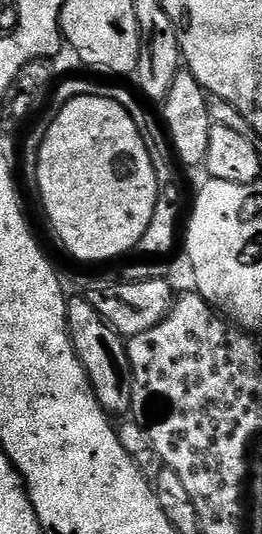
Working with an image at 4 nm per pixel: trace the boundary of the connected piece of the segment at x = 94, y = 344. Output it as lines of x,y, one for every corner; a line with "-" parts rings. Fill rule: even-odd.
87,297
68,300
67,321
73,348
83,369
89,375
97,400
110,416
118,417
117,415
123,414
124,411
126,414
133,406
133,374
126,340
117,334
115,328
107,325
107,321

